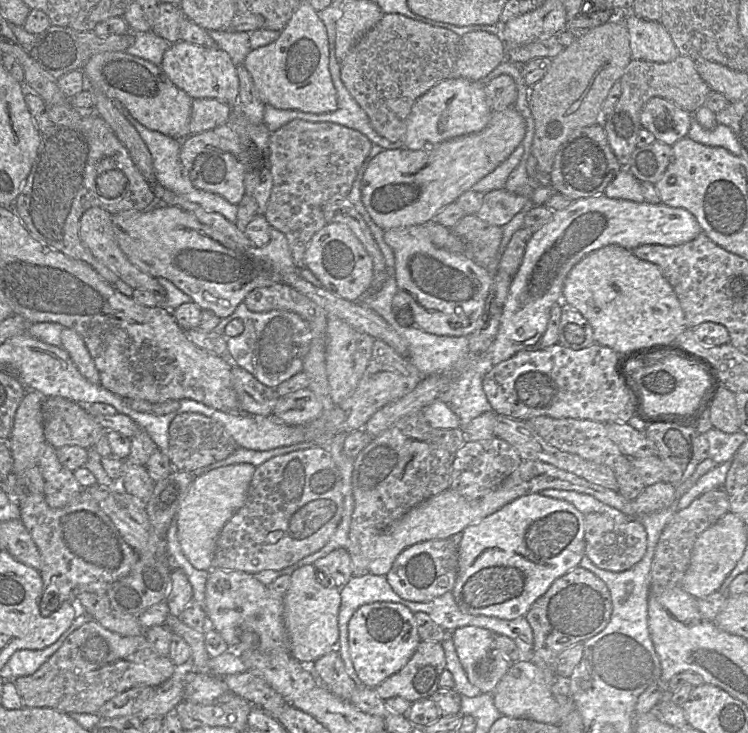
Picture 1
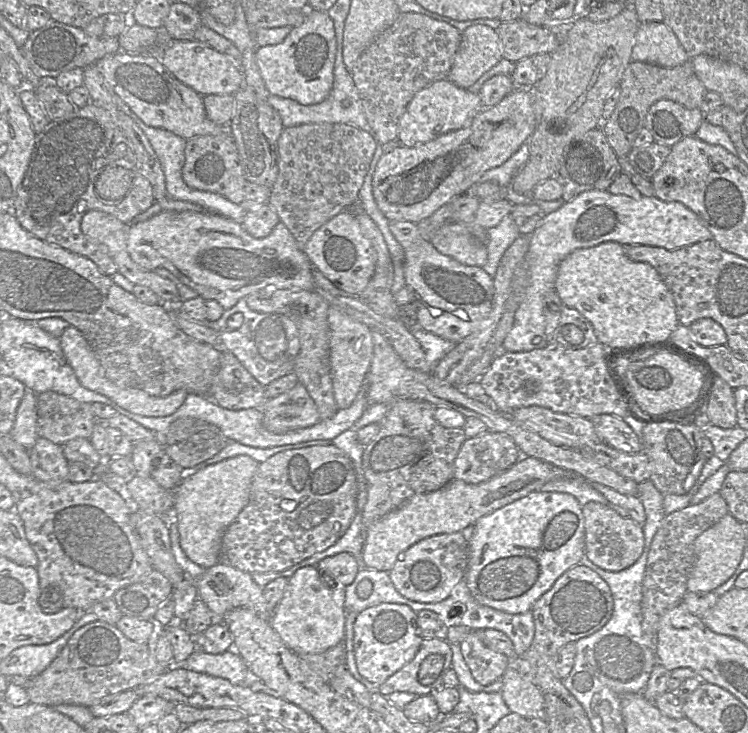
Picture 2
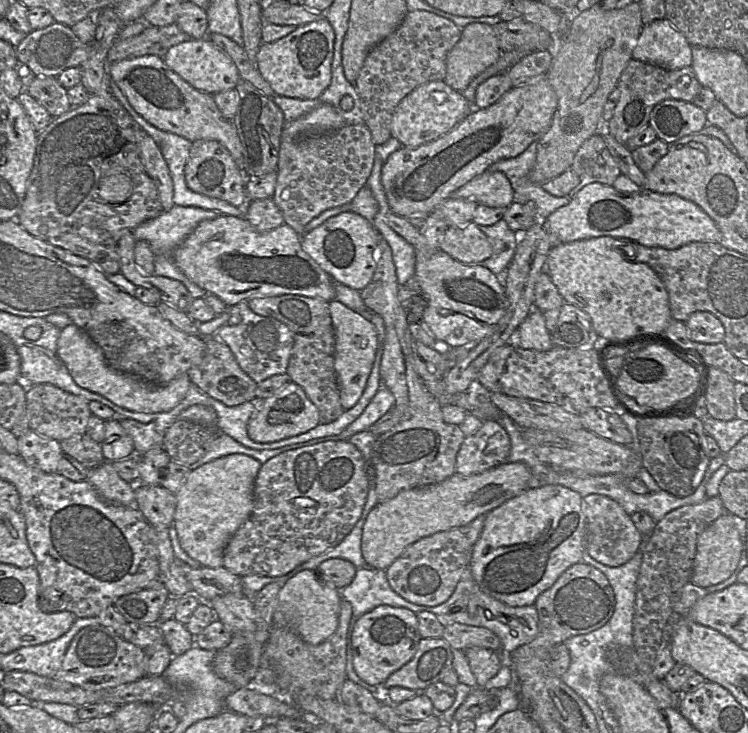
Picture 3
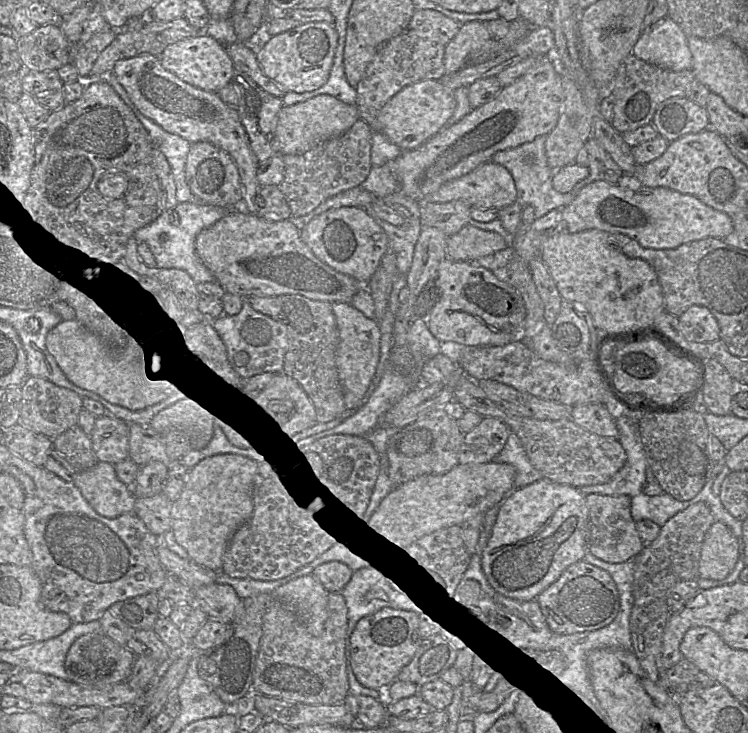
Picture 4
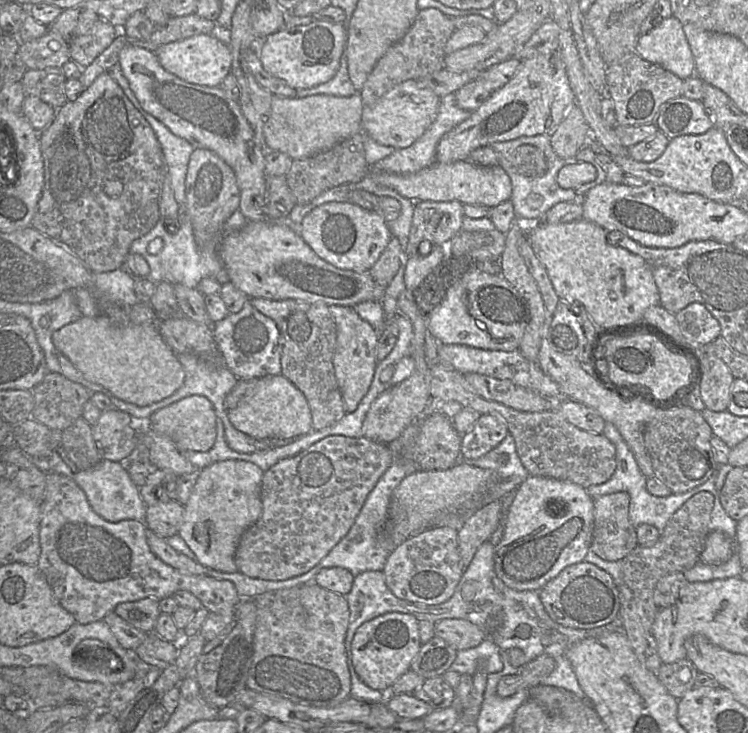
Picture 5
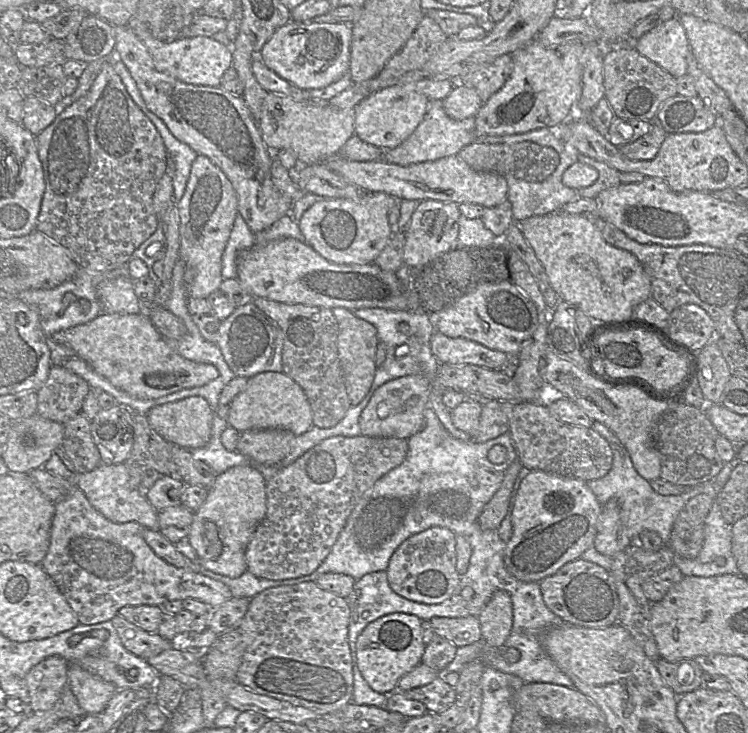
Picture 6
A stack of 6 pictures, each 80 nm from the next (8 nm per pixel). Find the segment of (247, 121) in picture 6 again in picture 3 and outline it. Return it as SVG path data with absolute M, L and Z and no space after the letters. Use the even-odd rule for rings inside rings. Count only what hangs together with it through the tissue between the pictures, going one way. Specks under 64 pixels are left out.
M144 55L120 60L108 66L108 73L129 104L148 123L190 142L218 141L229 151L237 166L244 172L242 146L232 119L220 112L213 95L196 90L166 66L161 57Z

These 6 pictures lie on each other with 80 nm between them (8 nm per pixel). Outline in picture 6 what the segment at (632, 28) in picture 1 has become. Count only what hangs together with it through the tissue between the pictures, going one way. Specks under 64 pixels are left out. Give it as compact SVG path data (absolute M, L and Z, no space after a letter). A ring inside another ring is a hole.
M679 16L661 23L634 40L634 47L673 77L687 74L689 41Z

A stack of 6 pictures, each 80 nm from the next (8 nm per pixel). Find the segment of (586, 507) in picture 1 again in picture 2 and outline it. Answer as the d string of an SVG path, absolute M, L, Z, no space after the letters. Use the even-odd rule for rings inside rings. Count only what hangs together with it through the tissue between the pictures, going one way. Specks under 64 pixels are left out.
M577 475L550 481L541 486L539 491L570 494L577 499L581 506L588 502L598 502L604 505L611 504L593 487L591 482Z

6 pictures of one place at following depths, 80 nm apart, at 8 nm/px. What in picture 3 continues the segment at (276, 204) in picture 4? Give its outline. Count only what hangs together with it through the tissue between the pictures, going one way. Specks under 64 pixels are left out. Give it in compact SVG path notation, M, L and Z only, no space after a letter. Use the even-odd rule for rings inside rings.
M272 198L248 202L244 209L244 216L260 233L271 231L284 224L282 213Z

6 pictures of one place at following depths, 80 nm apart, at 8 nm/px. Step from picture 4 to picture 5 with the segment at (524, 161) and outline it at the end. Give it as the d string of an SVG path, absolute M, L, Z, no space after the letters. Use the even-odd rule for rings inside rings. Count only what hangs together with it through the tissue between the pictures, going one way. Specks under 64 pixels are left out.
M537 134L533 136L521 136L509 141L495 142L488 146L491 146L497 154L499 158L499 166L501 166L509 175L512 183L512 195L510 201L513 203L517 218L525 221L525 225L540 222L543 215L557 203L579 200L575 189L564 189L557 183L557 174L559 170L566 165L568 161L576 160L565 160L559 157L551 146L550 135ZM527 144L536 146L544 153L547 160L547 172L545 175L538 178L527 178L514 170L514 167L512 166L512 152L521 145Z

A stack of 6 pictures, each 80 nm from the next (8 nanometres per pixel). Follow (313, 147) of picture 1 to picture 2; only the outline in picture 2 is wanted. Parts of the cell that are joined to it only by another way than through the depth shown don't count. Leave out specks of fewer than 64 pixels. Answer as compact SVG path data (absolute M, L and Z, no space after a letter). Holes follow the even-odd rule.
M301 124L282 130L277 141L277 177L268 204L273 208L303 250L315 230L342 210L357 206L359 189L377 147L375 138L364 130L346 124Z

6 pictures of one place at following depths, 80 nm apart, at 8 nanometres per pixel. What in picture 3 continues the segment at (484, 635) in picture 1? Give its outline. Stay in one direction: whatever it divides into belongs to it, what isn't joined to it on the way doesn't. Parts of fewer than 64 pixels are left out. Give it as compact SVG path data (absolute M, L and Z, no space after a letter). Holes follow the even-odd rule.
M472 647L464 651L477 688L483 688L492 679L504 664L501 653L490 649Z

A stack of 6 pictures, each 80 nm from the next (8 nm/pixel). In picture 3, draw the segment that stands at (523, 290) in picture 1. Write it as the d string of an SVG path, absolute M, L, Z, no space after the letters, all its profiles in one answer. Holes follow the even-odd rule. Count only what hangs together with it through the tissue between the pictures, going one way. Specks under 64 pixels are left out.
M599 182L584 186L568 204L559 207L542 221L544 228L555 237L555 244L610 236L629 239L647 247L673 250L692 242L720 243L721 239L713 219L689 200L645 188L636 193L620 192ZM534 307L512 335L511 343L523 349L548 351L554 344L542 313Z

